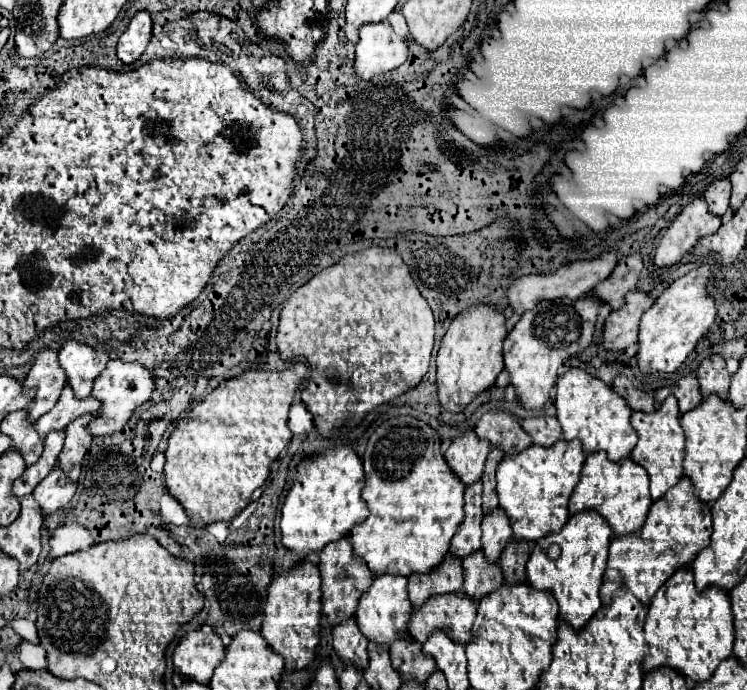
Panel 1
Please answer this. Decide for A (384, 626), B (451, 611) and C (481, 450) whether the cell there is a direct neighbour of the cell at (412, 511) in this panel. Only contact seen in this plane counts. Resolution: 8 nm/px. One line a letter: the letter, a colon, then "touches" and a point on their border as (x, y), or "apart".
A: touches (391, 573)
B: apart
C: touches (454, 471)

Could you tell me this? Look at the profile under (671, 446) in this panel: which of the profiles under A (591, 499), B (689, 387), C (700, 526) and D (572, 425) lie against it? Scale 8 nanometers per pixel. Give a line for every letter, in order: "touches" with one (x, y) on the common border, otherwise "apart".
A: touches (646, 473)
B: touches (675, 398)
C: touches (669, 489)
D: touches (635, 432)

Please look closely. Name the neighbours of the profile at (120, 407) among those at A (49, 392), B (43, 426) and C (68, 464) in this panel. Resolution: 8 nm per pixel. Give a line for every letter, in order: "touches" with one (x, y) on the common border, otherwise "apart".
A: apart
B: touches (98, 401)
C: touches (87, 425)

